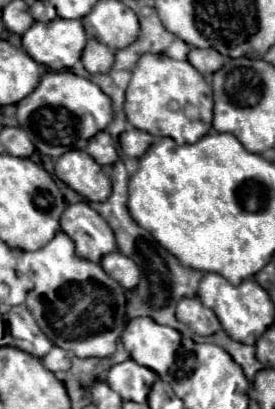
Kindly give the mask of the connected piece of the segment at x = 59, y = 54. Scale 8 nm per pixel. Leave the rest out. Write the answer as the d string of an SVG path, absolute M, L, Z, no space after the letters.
M53 19L49 23L33 23L23 35L23 49L53 71L71 69L85 49L87 35L77 19Z

